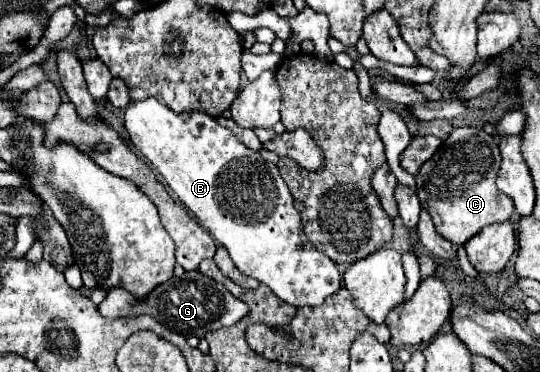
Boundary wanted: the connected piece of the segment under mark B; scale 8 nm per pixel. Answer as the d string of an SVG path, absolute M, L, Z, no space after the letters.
M146 99L132 103L124 113L124 127L132 145L158 169L168 187L180 197L180 201L196 215L200 225L226 247L240 273L258 279L274 289L274 293L294 307L316 307L326 297L340 289L340 273L336 263L310 245L302 231L300 211L294 207L294 197L278 173L278 167L264 161L258 151L248 149L234 137L232 131L218 125L216 117L208 113L174 113L158 99Z

